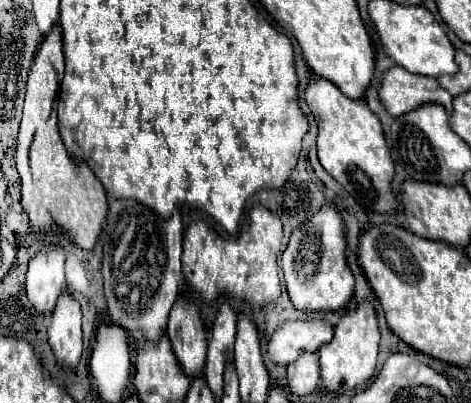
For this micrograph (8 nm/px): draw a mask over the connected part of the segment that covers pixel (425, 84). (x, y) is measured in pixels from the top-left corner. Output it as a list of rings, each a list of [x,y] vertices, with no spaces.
[[[399,65],[383,75],[379,97],[393,117],[415,111],[419,103],[439,103],[447,111],[451,111],[453,103],[453,97],[439,85],[435,77],[415,75]]]

